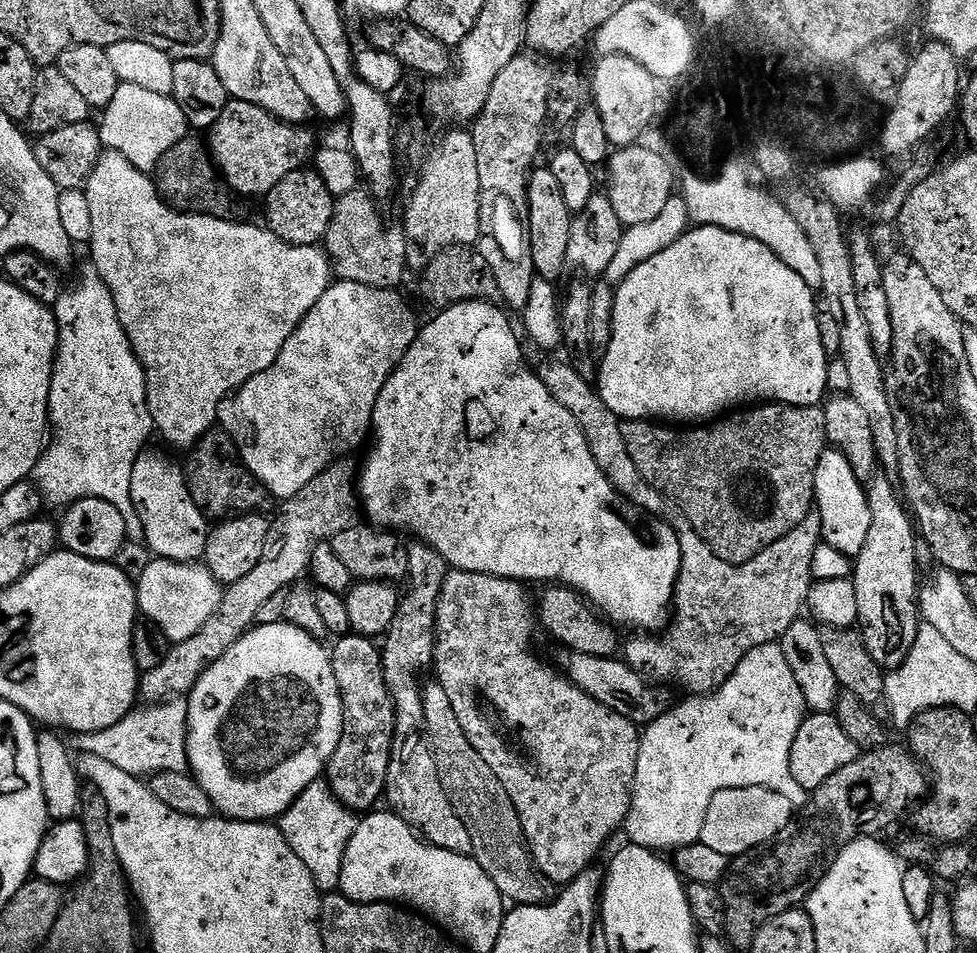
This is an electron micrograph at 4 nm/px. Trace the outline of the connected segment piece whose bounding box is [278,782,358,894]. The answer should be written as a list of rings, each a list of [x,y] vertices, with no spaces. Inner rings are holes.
[[[317,782],[310,785],[294,803],[279,817],[278,827],[284,840],[302,858],[306,870],[314,878],[321,893],[332,894],[340,887],[342,874],[342,858],[346,854],[346,846],[350,838],[354,838],[354,830],[358,823],[357,813],[351,812],[328,789],[327,783]]]

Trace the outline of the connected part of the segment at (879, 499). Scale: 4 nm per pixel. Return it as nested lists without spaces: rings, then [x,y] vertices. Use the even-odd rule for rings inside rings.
[[[883,475],[873,476],[866,484],[870,535],[862,554],[855,557],[850,578],[854,582],[854,594],[858,594],[858,631],[864,637],[866,650],[870,650],[870,658],[880,668],[891,670],[906,662],[922,617],[916,584],[918,529],[897,485],[892,485]]]

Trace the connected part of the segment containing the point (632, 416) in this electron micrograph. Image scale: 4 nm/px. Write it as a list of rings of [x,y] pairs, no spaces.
[[[696,226],[684,233],[684,236],[678,238],[672,246],[668,246],[666,250],[656,254],[649,261],[642,262],[637,268],[629,274],[615,289],[614,312],[613,312],[613,334],[610,338],[609,348],[605,352],[603,359],[598,364],[598,391],[602,402],[606,402],[606,406],[610,406],[610,410],[614,410],[614,414],[620,417],[621,421],[625,420],[651,420],[653,422],[676,422],[672,420],[681,420],[681,425],[688,426],[693,422],[708,422],[713,418],[719,417],[721,414],[727,413],[729,410],[739,409],[741,406],[752,406],[757,402],[775,402],[777,404],[793,404],[794,406],[802,406],[803,408],[814,408],[825,403],[826,397],[829,395],[827,386],[827,368],[830,361],[829,353],[825,352],[822,346],[822,338],[818,334],[818,300],[814,295],[814,291],[806,284],[786,264],[779,260],[779,255],[772,249],[768,249],[760,241],[756,241],[752,237],[743,236],[738,232],[713,227]]]

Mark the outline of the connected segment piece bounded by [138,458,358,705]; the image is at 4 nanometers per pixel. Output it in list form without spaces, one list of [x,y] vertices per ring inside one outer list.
[[[344,458],[337,459],[329,464],[326,471],[318,474],[314,482],[306,482],[298,494],[283,501],[279,507],[280,513],[271,517],[266,546],[262,550],[262,558],[258,558],[258,566],[254,566],[246,578],[238,578],[238,582],[223,589],[218,610],[205,622],[202,630],[194,634],[194,638],[172,644],[166,658],[162,658],[162,666],[139,677],[139,695],[143,699],[145,696],[144,700],[149,705],[178,698],[174,696],[187,697],[204,671],[218,662],[218,658],[222,658],[222,654],[226,654],[226,650],[230,650],[230,646],[234,646],[234,642],[241,640],[256,624],[261,606],[269,598],[291,589],[309,571],[312,548],[317,541],[331,541],[342,530],[353,527],[356,512],[358,516],[358,484],[354,472],[348,469]]]

